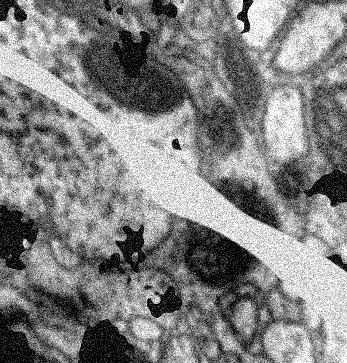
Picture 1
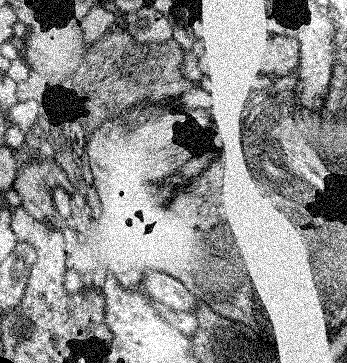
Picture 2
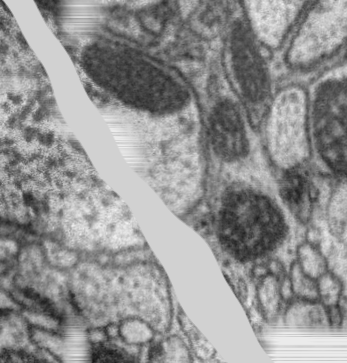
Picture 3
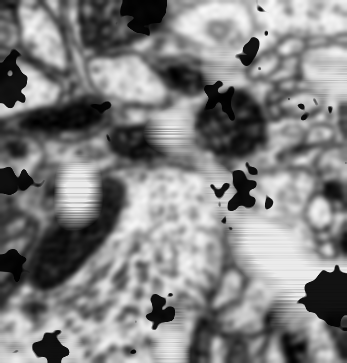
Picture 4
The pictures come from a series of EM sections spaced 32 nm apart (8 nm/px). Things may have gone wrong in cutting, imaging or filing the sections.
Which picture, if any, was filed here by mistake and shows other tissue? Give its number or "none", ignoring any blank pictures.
2

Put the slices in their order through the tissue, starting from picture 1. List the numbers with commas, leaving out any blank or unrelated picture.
1, 3, 4

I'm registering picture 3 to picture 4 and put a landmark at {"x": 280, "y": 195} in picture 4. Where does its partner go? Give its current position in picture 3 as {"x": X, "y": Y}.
{"x": 149, "y": 300}

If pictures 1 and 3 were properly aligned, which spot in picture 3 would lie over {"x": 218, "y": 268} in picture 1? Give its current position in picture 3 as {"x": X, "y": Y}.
{"x": 246, "y": 240}

